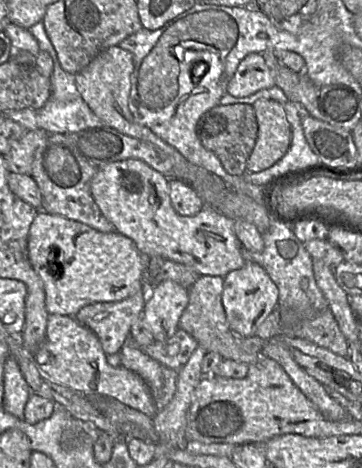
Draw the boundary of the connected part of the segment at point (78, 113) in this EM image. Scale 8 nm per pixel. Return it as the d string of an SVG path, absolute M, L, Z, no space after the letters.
M53 60L51 98L38 110L37 126L49 134L76 133L106 126L81 99L75 75L65 72L58 60Z

